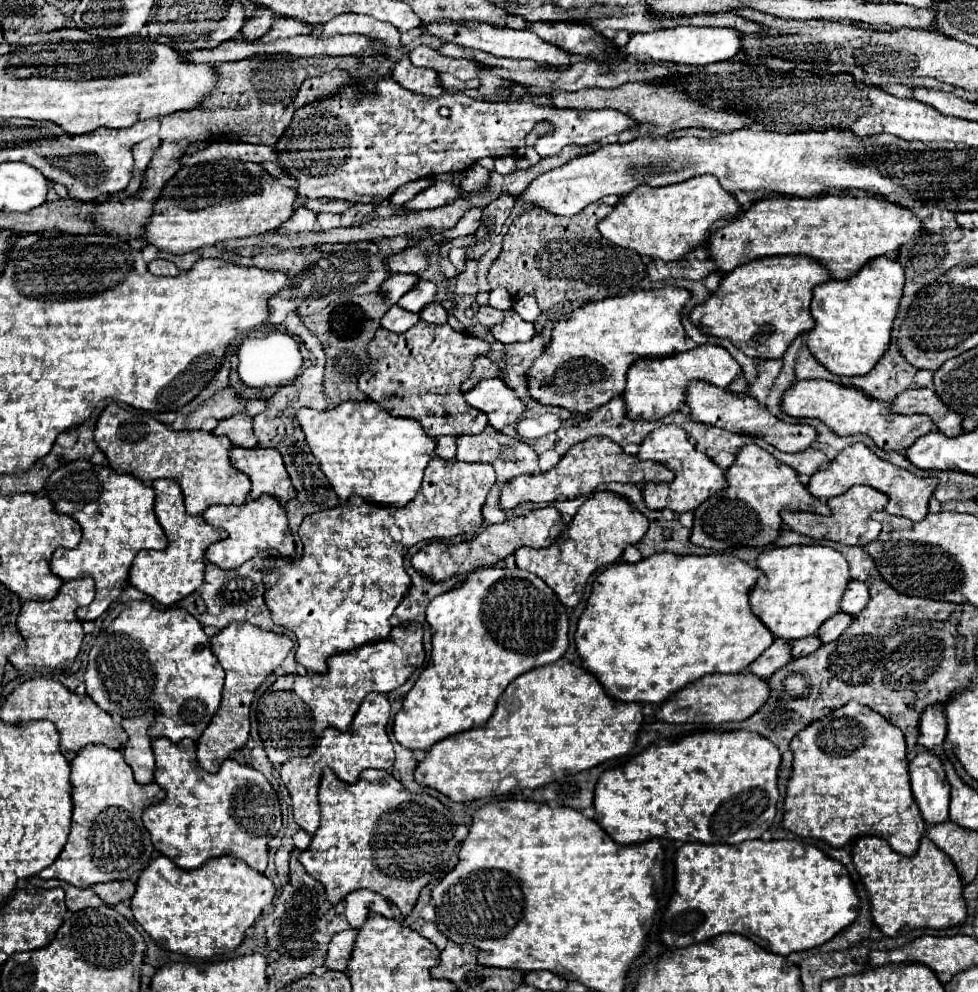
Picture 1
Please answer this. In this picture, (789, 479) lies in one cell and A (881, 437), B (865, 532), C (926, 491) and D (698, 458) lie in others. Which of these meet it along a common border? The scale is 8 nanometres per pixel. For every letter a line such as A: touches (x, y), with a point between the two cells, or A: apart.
A: apart
B: touches (807, 511)
C: touches (814, 495)
D: touches (717, 491)

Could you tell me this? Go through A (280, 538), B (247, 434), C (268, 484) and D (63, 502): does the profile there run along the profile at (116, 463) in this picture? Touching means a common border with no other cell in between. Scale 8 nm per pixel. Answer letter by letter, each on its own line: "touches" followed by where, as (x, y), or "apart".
A: touches (223, 504)
B: touches (225, 436)
C: touches (240, 471)
D: touches (130, 475)

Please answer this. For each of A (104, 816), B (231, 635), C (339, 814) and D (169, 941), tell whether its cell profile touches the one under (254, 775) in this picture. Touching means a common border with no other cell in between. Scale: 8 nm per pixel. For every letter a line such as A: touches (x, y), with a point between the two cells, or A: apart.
A: touches (145, 809)
B: touches (205, 769)
C: apart
D: touches (208, 860)

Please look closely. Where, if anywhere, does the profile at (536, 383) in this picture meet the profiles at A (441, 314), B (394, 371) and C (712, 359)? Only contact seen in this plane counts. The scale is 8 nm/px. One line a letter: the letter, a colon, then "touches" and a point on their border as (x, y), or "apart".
A: apart
B: apart
C: touches (648, 356)

